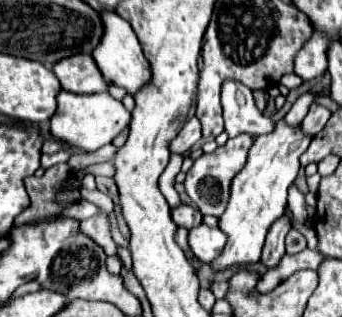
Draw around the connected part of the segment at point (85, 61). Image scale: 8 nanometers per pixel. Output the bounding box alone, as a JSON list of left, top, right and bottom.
[53,54,109,94]

